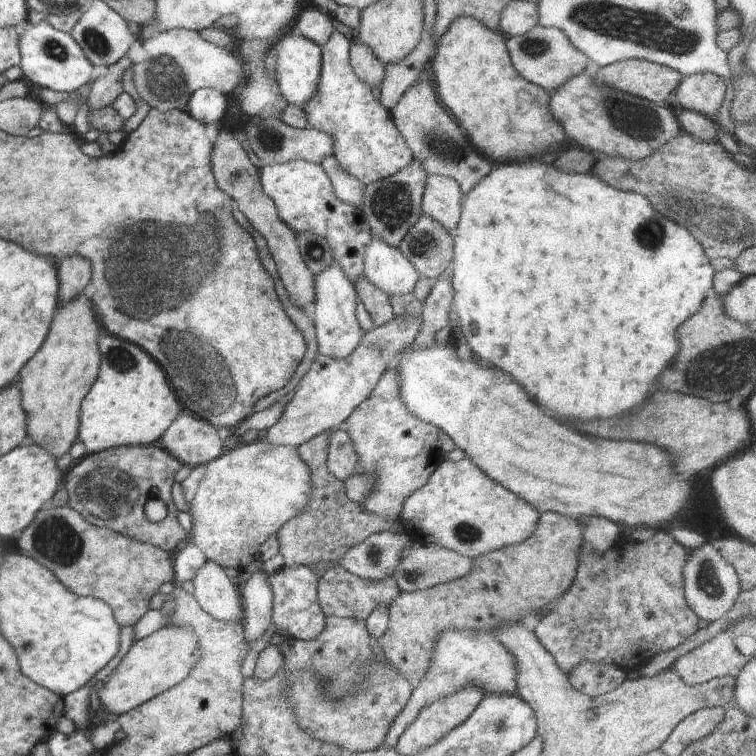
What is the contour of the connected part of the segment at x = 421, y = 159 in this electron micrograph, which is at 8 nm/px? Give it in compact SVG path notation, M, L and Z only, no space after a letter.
M420 77L408 88L390 110L390 116L426 174L454 177L463 196L494 168L494 163L474 148L462 127L440 102L430 77Z

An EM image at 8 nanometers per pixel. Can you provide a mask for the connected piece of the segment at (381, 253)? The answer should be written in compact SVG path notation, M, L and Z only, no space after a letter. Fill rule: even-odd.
M373 239L365 248L365 277L386 295L407 295L413 292L420 278L413 264L386 241Z

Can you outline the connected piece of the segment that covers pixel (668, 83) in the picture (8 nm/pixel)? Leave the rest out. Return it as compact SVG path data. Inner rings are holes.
M630 59L604 65L595 78L602 85L663 104L667 103L670 92L674 92L682 79L683 76L677 70L646 59Z

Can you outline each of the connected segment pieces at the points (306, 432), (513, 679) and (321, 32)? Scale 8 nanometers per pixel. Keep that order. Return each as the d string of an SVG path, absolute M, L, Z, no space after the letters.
M421 316L394 317L390 322L363 334L356 350L345 359L335 359L316 353L308 372L295 388L295 396L285 406L280 420L266 432L265 440L273 445L298 448L324 431L335 431L361 402L372 394L380 377L396 362L397 357L415 341Z
M468 629L449 630L439 633L434 645L432 657L427 675L413 687L406 706L393 720L385 736L384 745L395 747L404 729L416 720L418 713L429 704L437 700L452 696L471 685L478 687L485 694L516 694L518 667L514 655L488 631L477 633Z
M310 8L310 10L303 10L299 14L292 30L293 33L305 36L321 46L334 30L332 19L333 16L327 16L320 9Z

